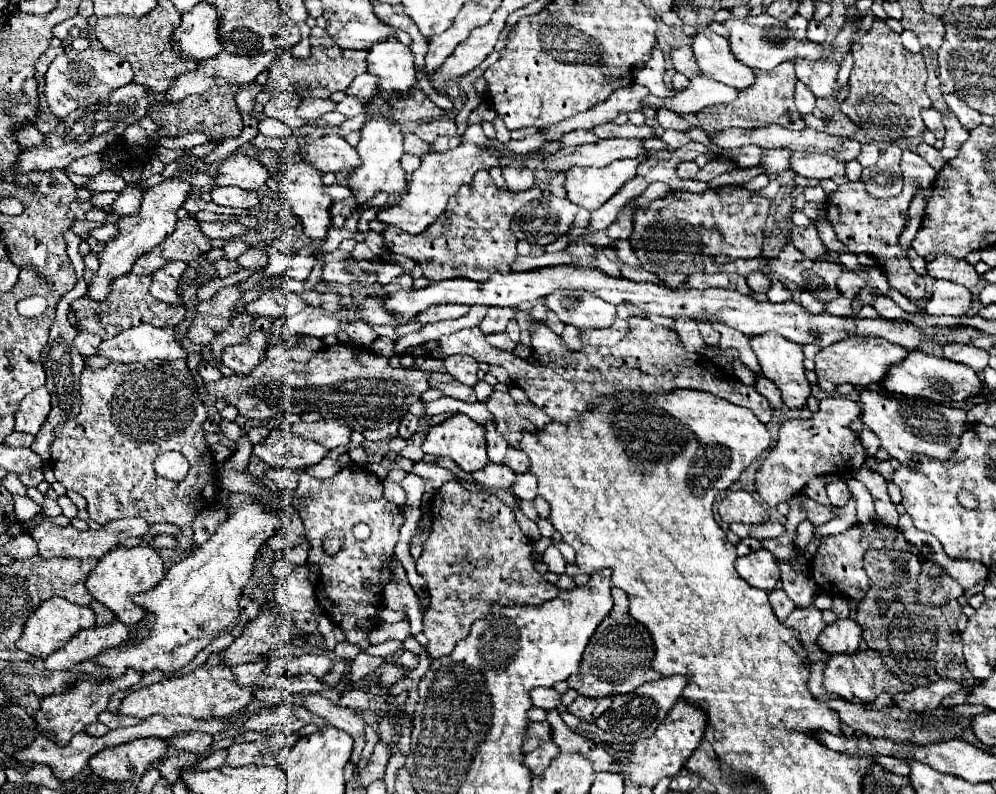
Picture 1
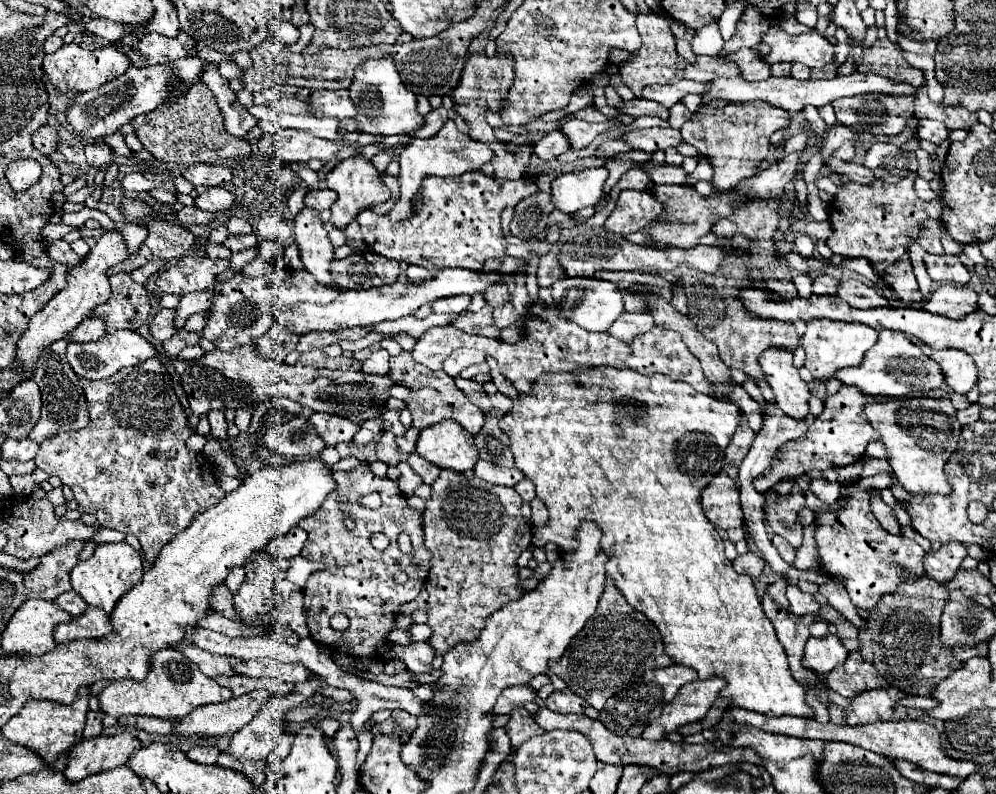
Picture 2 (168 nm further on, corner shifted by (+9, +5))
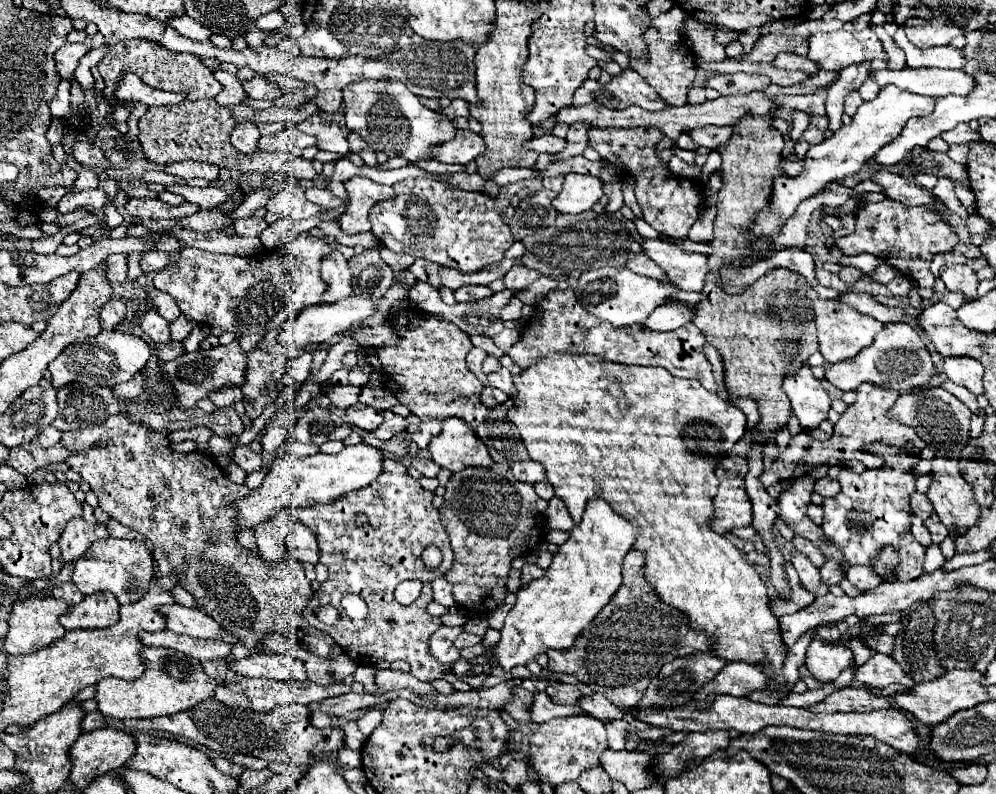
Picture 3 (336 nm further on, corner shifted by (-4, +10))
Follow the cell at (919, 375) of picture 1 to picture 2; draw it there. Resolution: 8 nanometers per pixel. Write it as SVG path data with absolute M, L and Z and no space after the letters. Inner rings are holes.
M884 329L878 333L878 341L874 349L866 351L866 357L862 359L862 363L858 367L840 369L838 373L834 373L834 379L838 379L844 385L854 385L866 395L904 397L908 393L920 393L920 391L928 393L930 389L938 389L942 385L942 371L906 335Z

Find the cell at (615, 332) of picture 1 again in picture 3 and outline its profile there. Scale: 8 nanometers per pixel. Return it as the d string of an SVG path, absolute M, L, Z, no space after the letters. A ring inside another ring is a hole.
M677 300L673 304L661 304L659 308L655 308L655 312L651 312L651 316L647 316L643 324L655 332L669 332L681 328L691 318L693 318L693 308Z

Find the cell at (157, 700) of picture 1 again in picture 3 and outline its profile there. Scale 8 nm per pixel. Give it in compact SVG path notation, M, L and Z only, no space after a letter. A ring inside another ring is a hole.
M145 646L141 654L147 670L139 680L125 682L119 678L105 678L97 684L95 700L99 704L99 710L107 718L155 718L155 716L169 716L183 712L187 708L193 708L195 704L201 704L203 700L209 700L215 696L215 688L223 684L221 680L211 680L203 664L187 654L181 654L177 650L167 648L153 648Z

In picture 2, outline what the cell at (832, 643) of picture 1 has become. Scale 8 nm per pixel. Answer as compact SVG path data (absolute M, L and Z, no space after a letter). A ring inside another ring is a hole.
M826 635L824 639L810 637L804 645L802 665L808 671L824 677L834 667L842 665L846 661L846 657L848 657L848 651L844 649L844 645L840 643L840 639L836 635Z

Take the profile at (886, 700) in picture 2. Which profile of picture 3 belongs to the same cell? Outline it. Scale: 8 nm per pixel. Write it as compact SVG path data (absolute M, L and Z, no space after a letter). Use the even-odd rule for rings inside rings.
M843 688L827 696L823 702L811 706L813 712L871 712L891 708L887 696L877 696L869 688Z

